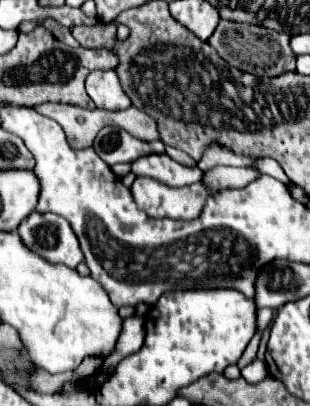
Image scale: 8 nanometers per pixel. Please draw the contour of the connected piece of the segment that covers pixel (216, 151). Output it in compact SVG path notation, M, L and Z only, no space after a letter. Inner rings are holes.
M212 145L212 147L204 153L204 157L197 163L197 166L203 172L206 172L208 169L216 167L216 165L232 165L232 167L242 165L242 167L246 167L246 165L250 165L252 161L254 161L252 157L238 157L238 155L234 155L232 151L224 149L224 147Z

